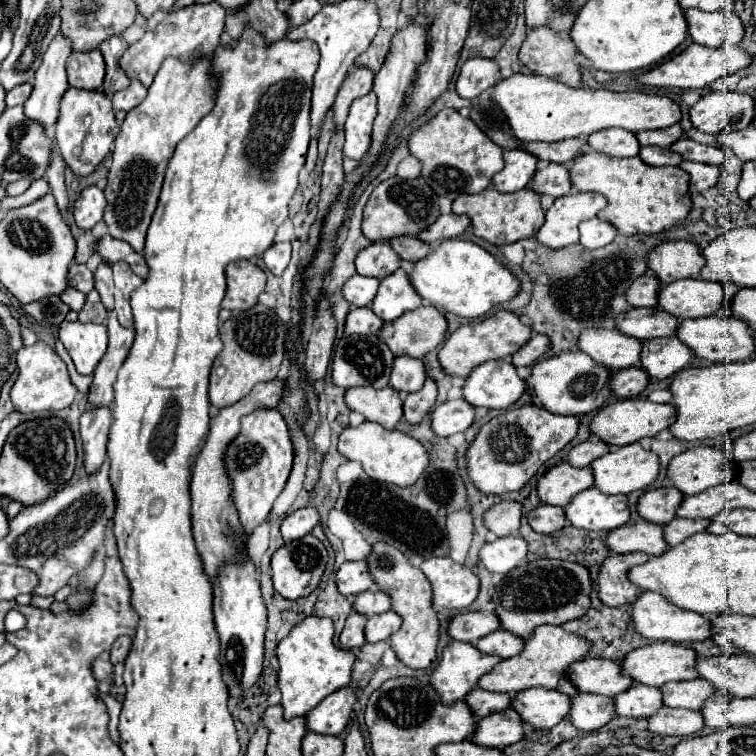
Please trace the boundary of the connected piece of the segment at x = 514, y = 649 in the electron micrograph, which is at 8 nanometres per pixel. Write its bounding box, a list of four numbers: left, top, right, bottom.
[476,629,524,659]

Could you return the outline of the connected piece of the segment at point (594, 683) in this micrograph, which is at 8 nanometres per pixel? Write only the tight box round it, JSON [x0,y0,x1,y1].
[568,657,632,698]

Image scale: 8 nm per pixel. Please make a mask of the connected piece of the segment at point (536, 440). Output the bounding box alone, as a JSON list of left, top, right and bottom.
[468,405,578,495]

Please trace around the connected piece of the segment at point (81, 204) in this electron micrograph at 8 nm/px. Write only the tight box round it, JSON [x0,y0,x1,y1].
[74,185,106,229]

